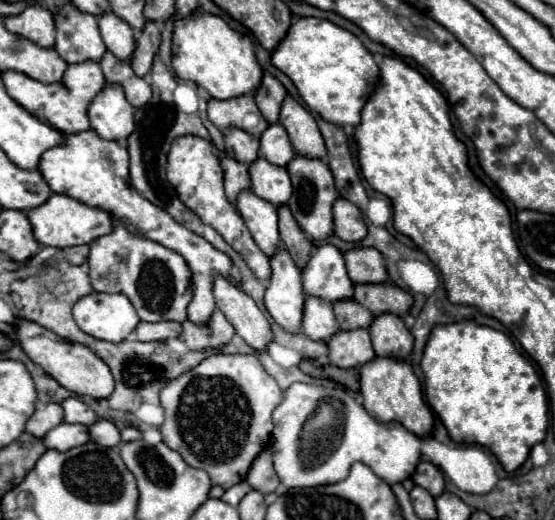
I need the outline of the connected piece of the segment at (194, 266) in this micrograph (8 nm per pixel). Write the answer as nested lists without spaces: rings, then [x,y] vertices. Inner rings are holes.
[[[94,130],[70,134],[70,136],[64,136],[64,140],[66,140],[64,146],[56,146],[56,148],[44,152],[44,156],[40,160],[40,174],[48,182],[50,190],[56,194],[66,194],[70,198],[76,198],[82,204],[88,204],[92,208],[106,210],[108,214],[112,214],[112,218],[116,218],[120,224],[124,224],[124,228],[128,232],[148,238],[148,240],[154,240],[166,248],[178,252],[186,260],[186,264],[192,272],[194,298],[188,306],[188,320],[192,320],[194,324],[200,324],[200,326],[208,324],[208,320],[212,318],[212,312],[216,310],[216,302],[212,296],[212,280],[216,276],[224,276],[234,284],[234,280],[230,278],[232,260],[228,260],[228,256],[224,256],[224,252],[212,248],[212,244],[208,244],[208,240],[204,240],[202,236],[196,236],[192,230],[188,230],[182,224],[178,224],[176,220],[172,220],[172,216],[168,216],[168,212],[164,212],[162,208],[156,208],[150,200],[144,200],[144,196],[140,196],[132,188],[132,184],[128,180],[128,150],[126,150],[126,146],[120,146],[118,142],[106,142],[106,140],[98,138],[94,134]]]

